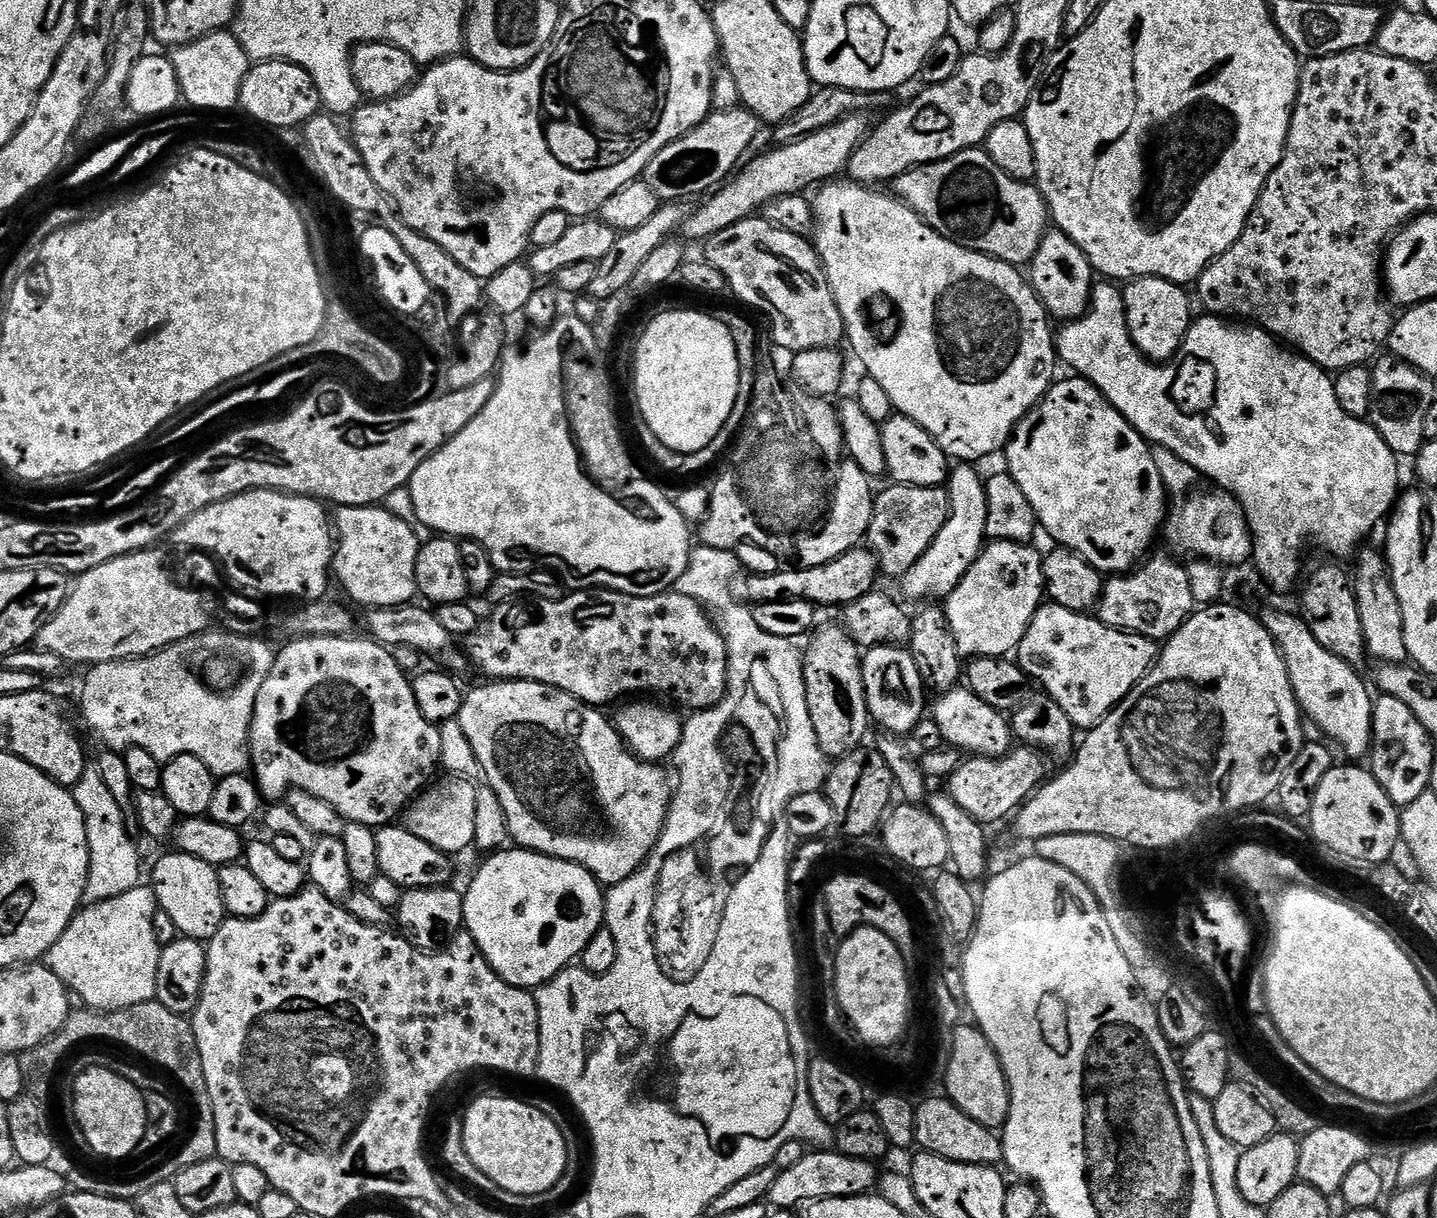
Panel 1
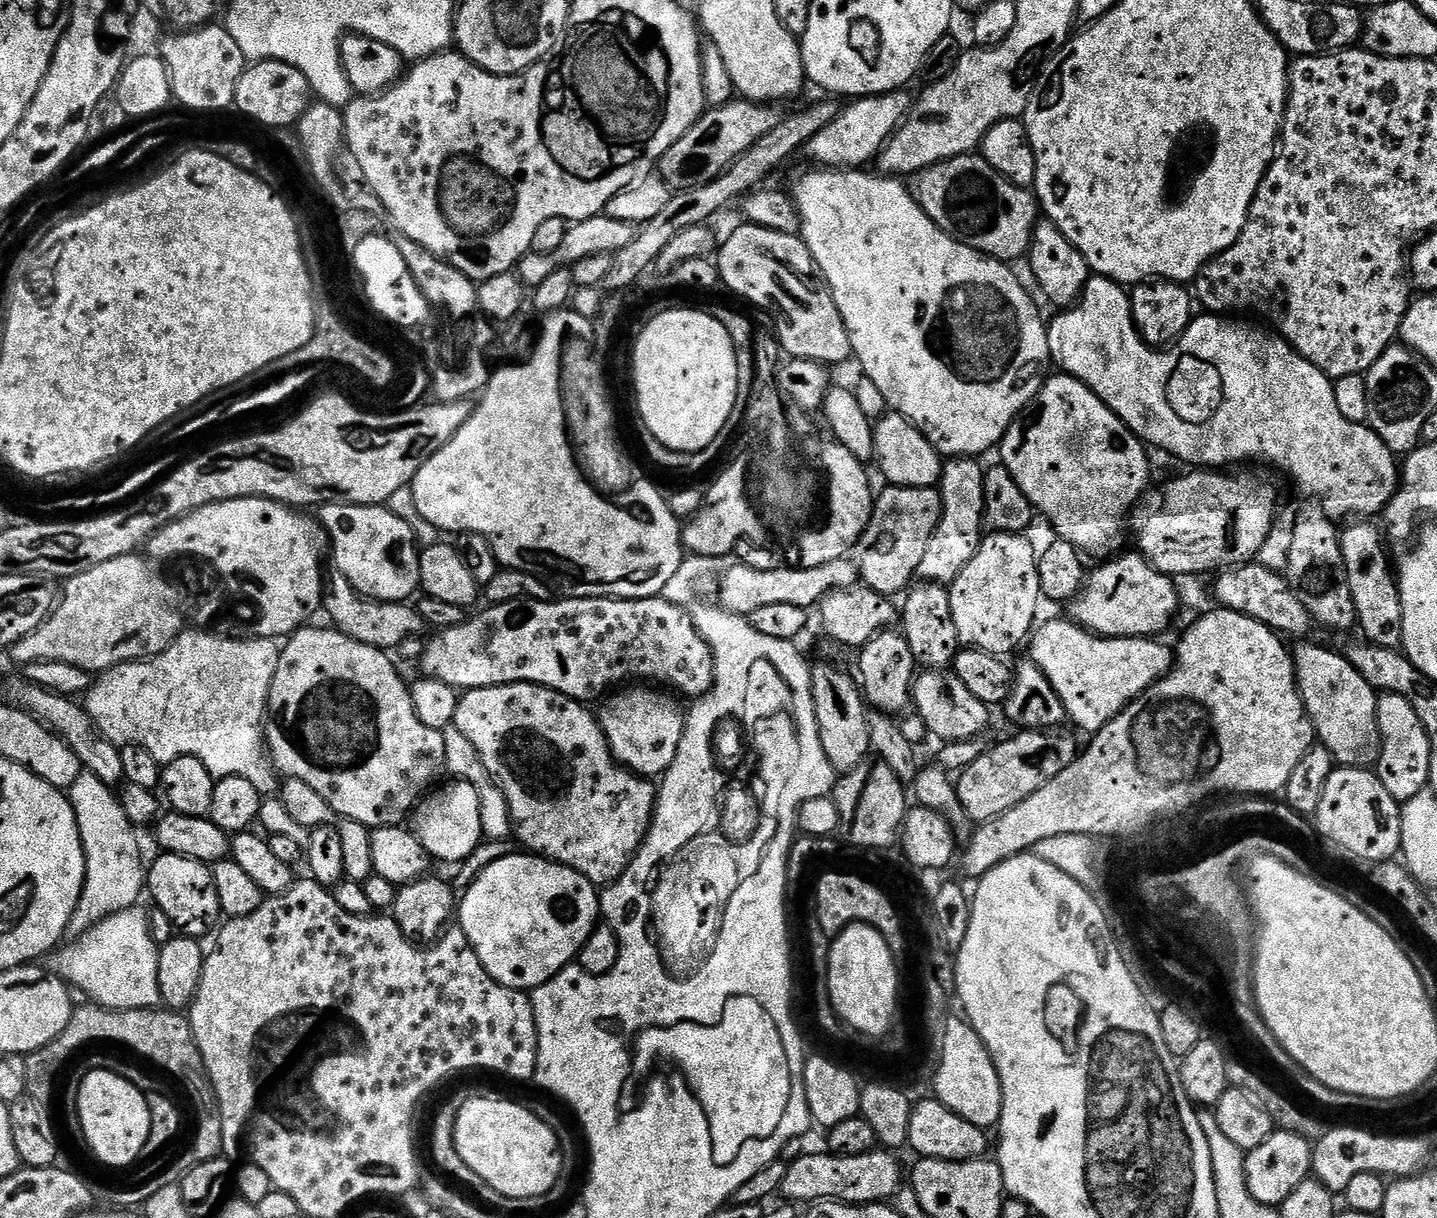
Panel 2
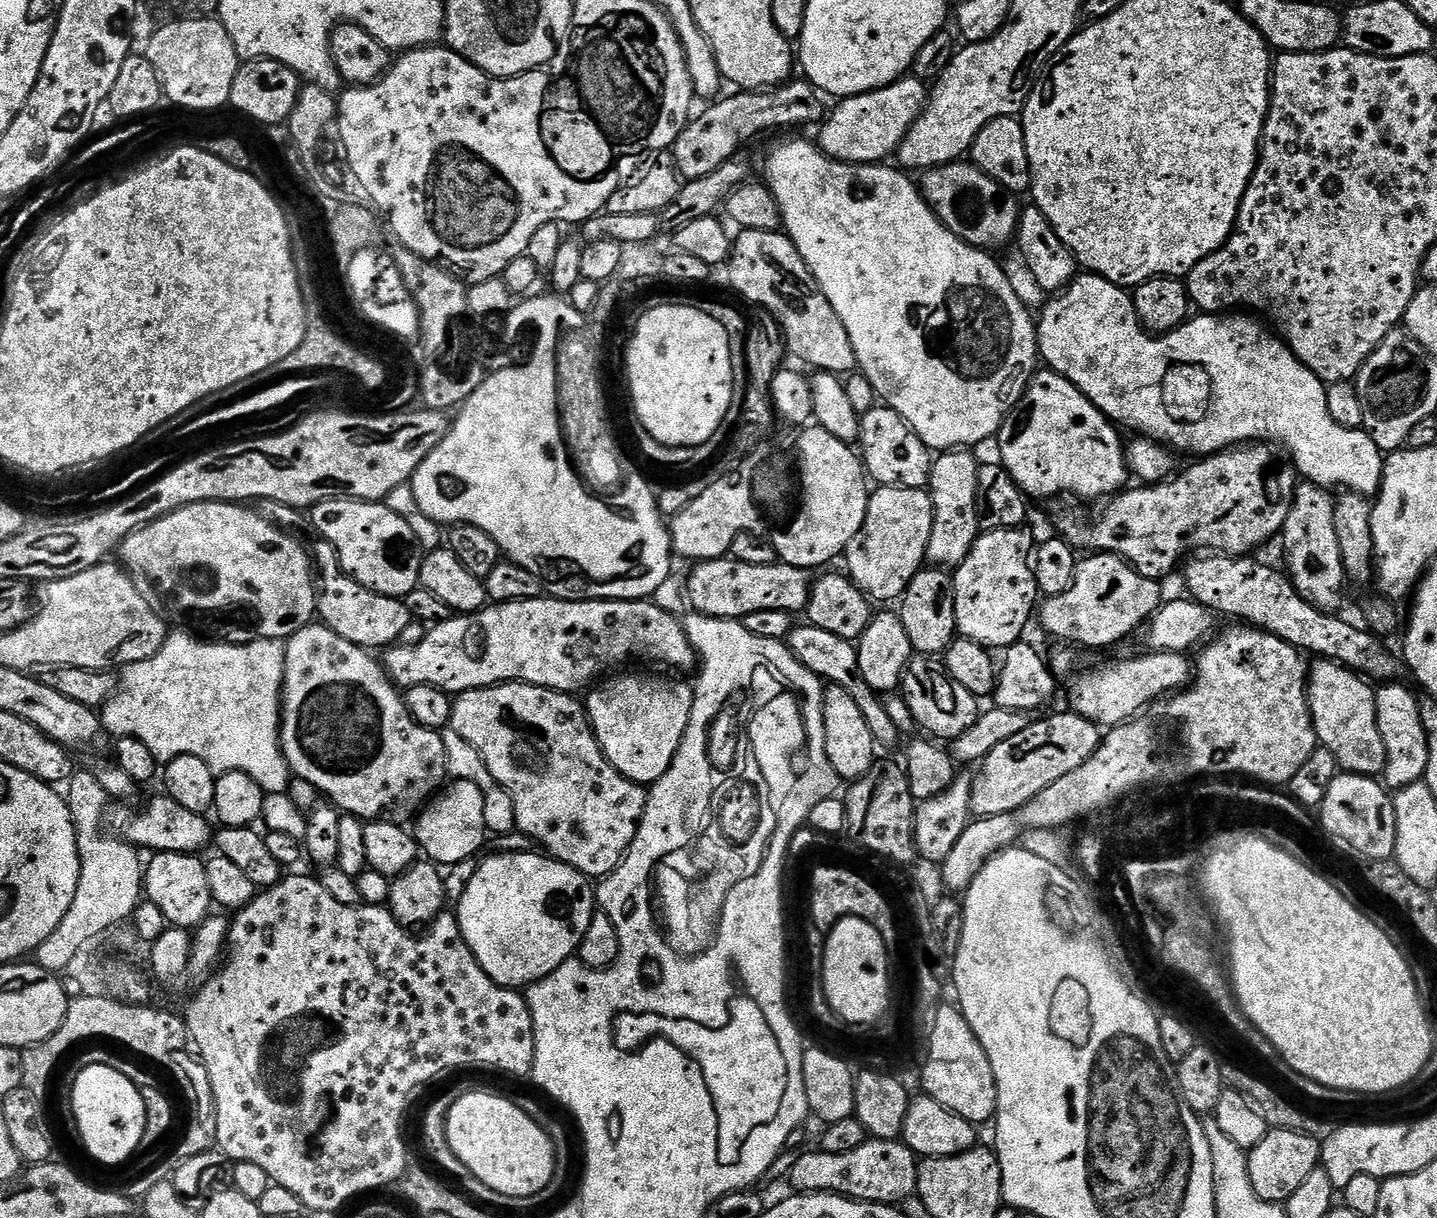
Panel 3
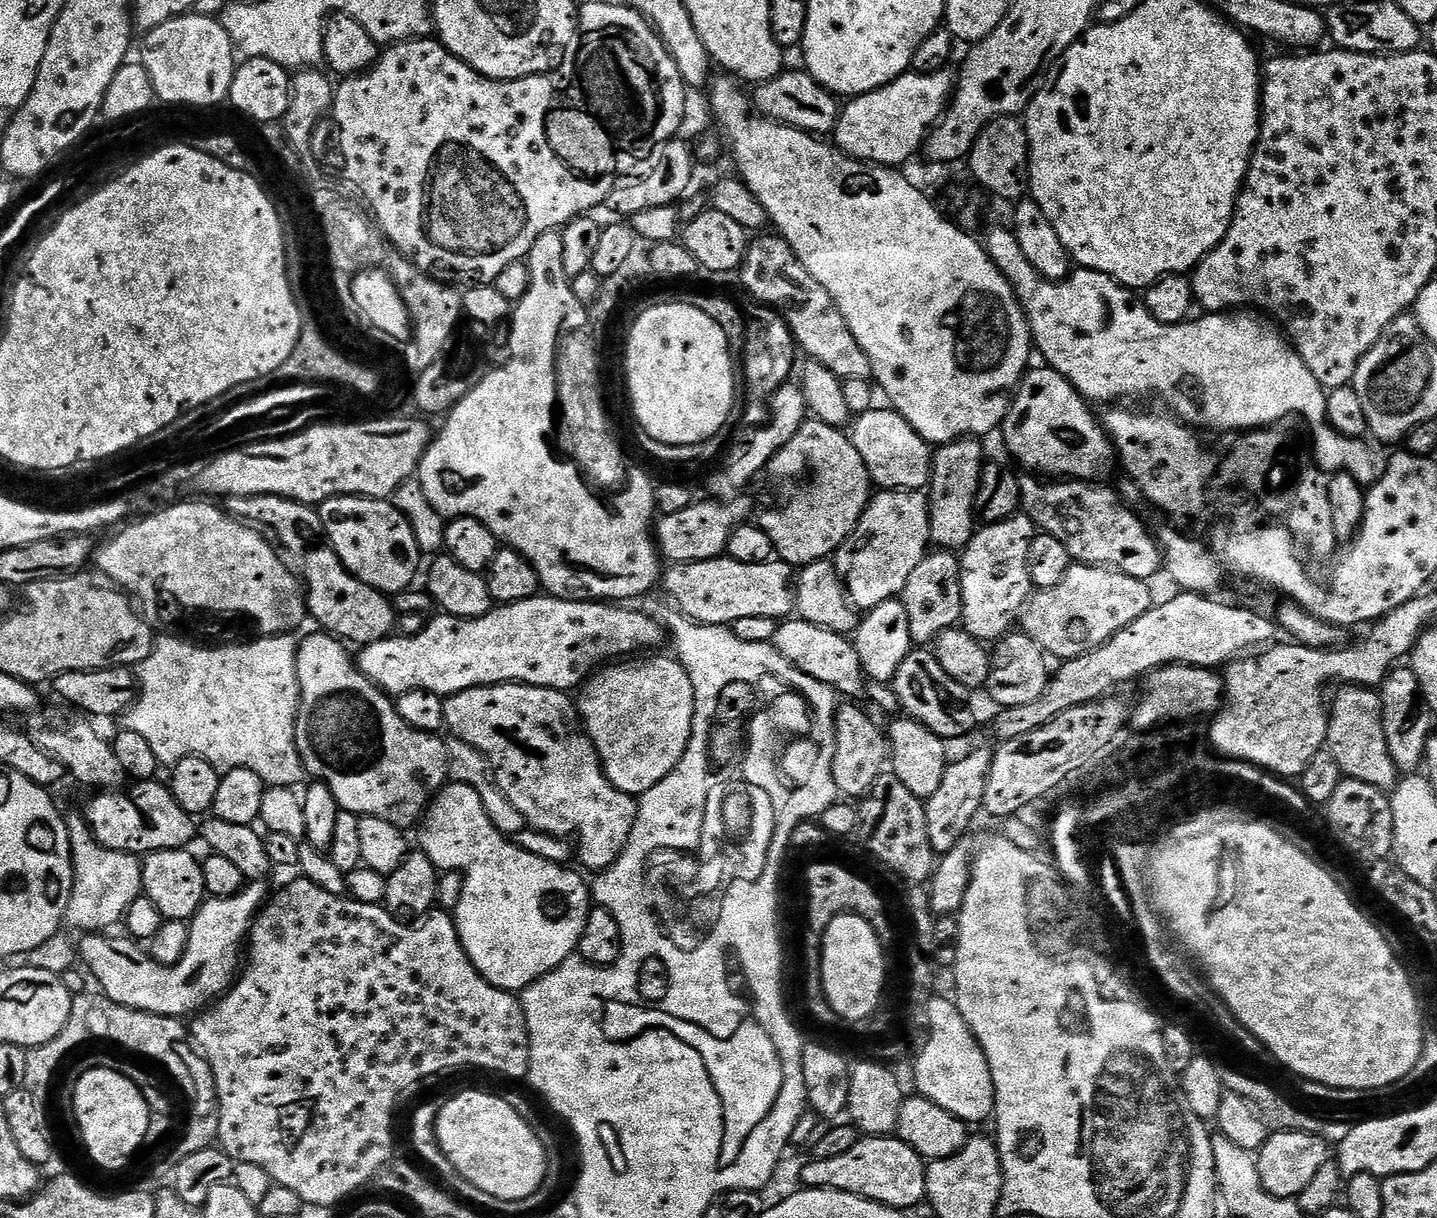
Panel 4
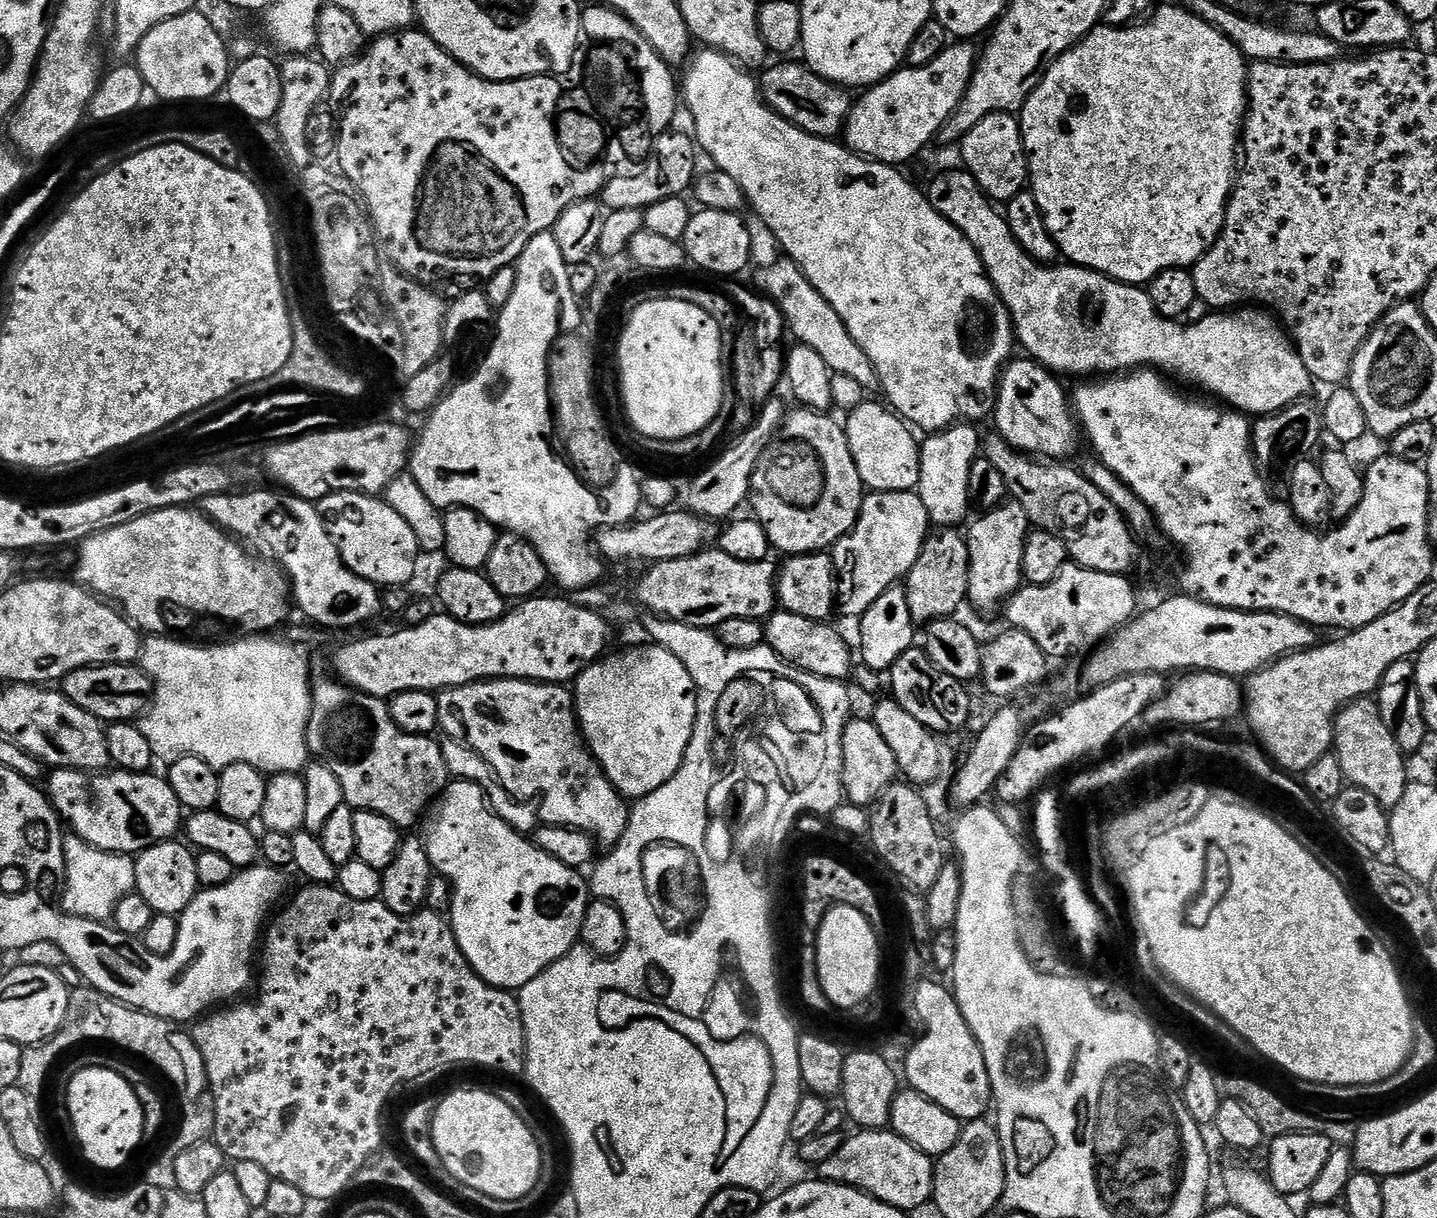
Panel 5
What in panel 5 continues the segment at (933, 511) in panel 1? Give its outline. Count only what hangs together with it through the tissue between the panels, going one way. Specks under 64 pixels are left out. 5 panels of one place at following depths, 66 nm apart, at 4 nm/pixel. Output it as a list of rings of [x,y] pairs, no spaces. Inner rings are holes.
[[[869,491],[860,508],[860,516],[850,531],[832,545],[834,573],[834,604],[844,616],[863,616],[886,590],[897,587],[908,571],[918,562],[922,546],[930,535],[930,521],[926,506],[922,506],[919,491]]]

